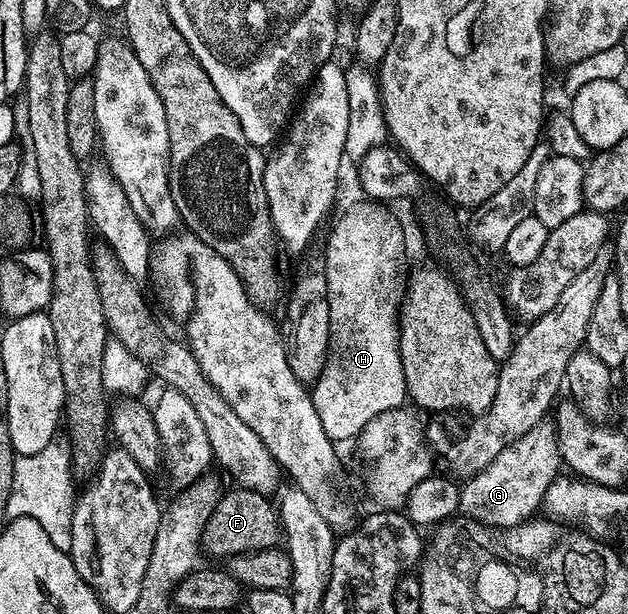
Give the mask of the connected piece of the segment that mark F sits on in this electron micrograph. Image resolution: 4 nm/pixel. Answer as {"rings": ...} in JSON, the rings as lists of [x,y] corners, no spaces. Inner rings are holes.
{"rings":[[[240,486],[234,489],[224,493],[202,532],[200,547],[205,556],[244,556],[264,548],[276,548],[282,539],[281,518],[274,501]]]}

